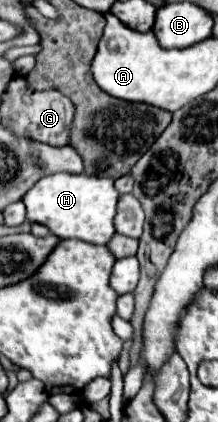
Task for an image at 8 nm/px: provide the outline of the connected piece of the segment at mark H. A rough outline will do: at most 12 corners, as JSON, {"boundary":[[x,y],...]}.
{"boundary":[[56,173],[22,197],[28,221],[106,245],[114,179]]}

